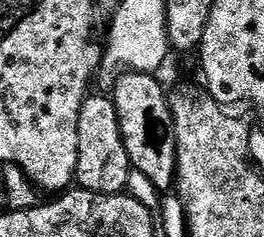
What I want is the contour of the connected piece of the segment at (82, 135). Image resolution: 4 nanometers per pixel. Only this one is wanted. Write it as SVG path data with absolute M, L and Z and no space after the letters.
M109 95L86 97L79 113L79 163L77 164L76 184L80 188L95 191L99 195L124 193L133 171L123 133L120 131L119 115L116 114L113 97Z

